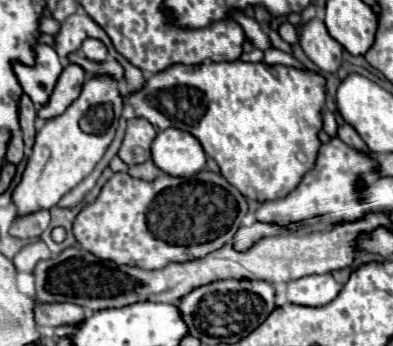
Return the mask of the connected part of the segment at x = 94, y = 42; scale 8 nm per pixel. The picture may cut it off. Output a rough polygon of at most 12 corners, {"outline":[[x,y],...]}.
{"outline":[[86,39],[80,49],[90,61],[106,59],[106,47],[98,39]]}

